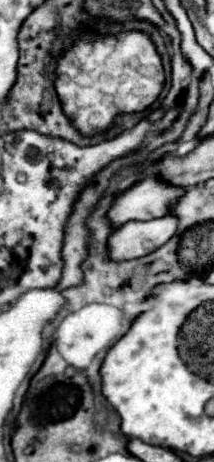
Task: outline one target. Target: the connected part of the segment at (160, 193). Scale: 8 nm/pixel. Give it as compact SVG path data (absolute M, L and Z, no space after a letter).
M150 177L118 195L106 211L106 219L114 229L122 227L128 221L158 219L170 211L180 195L182 189L158 181L158 177Z

